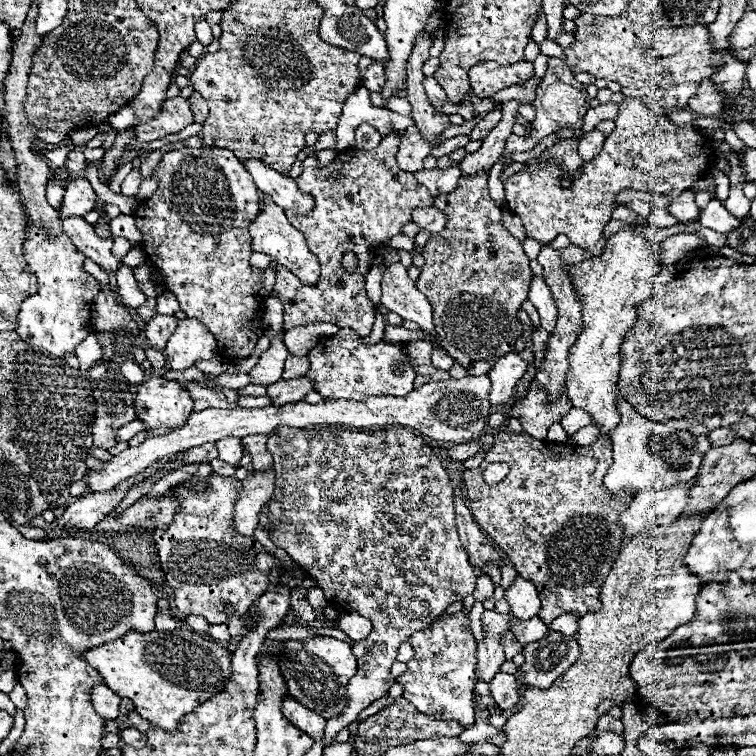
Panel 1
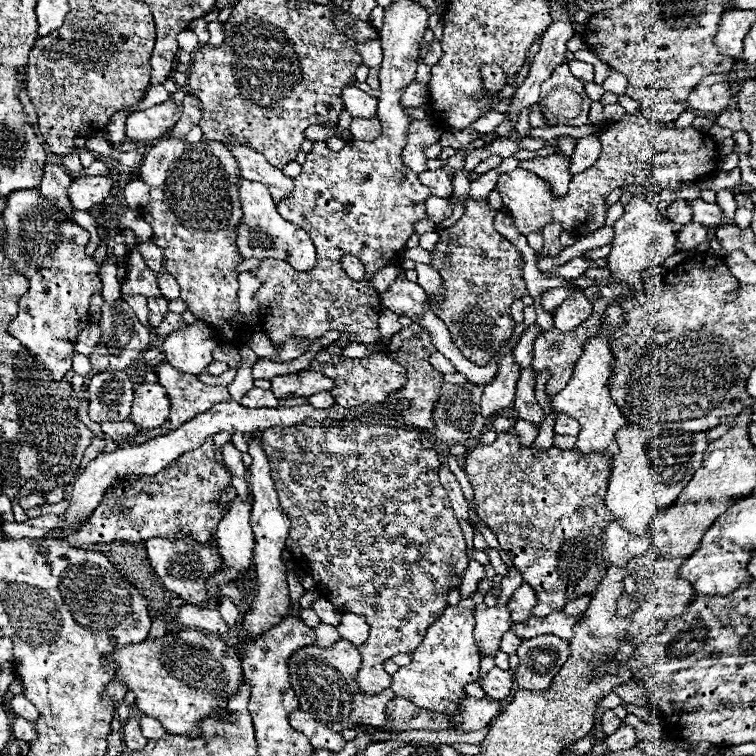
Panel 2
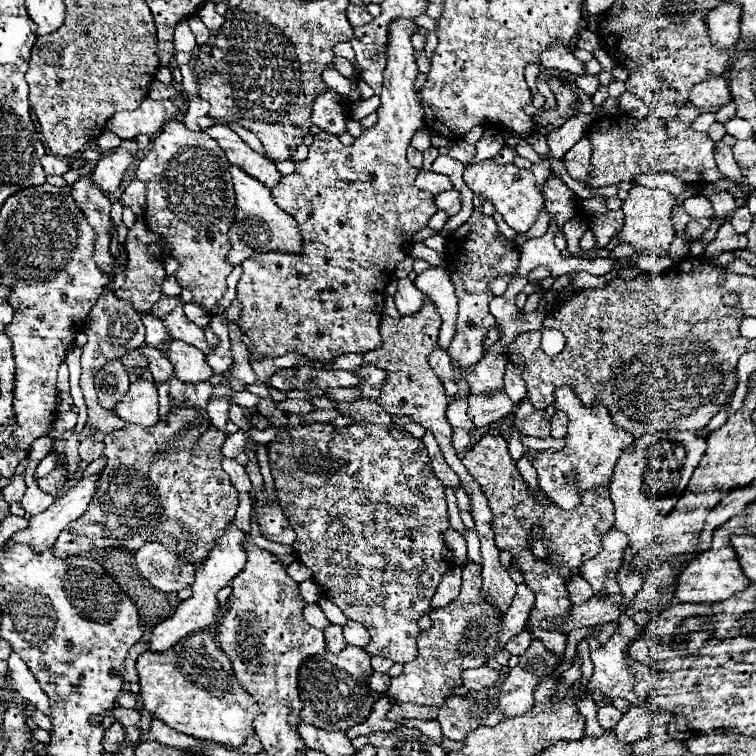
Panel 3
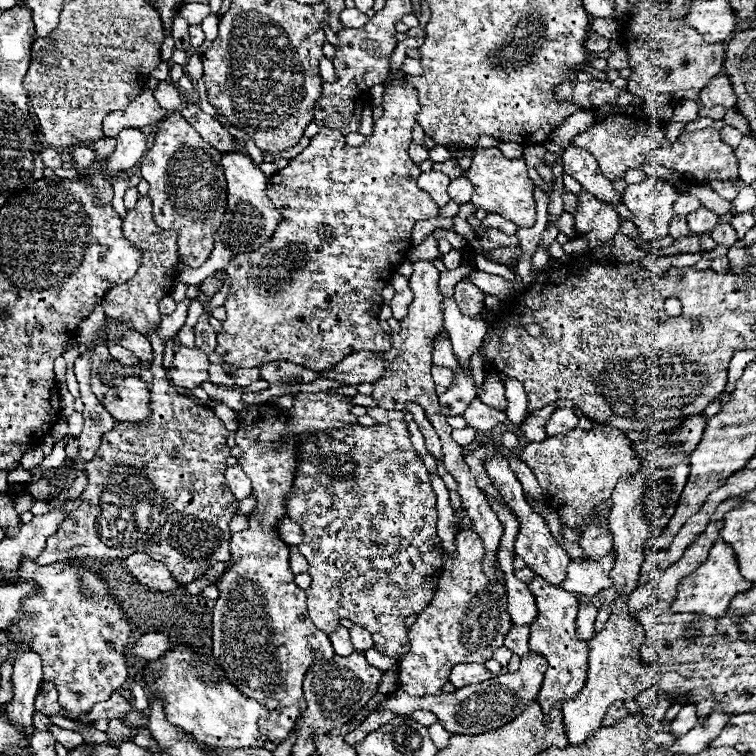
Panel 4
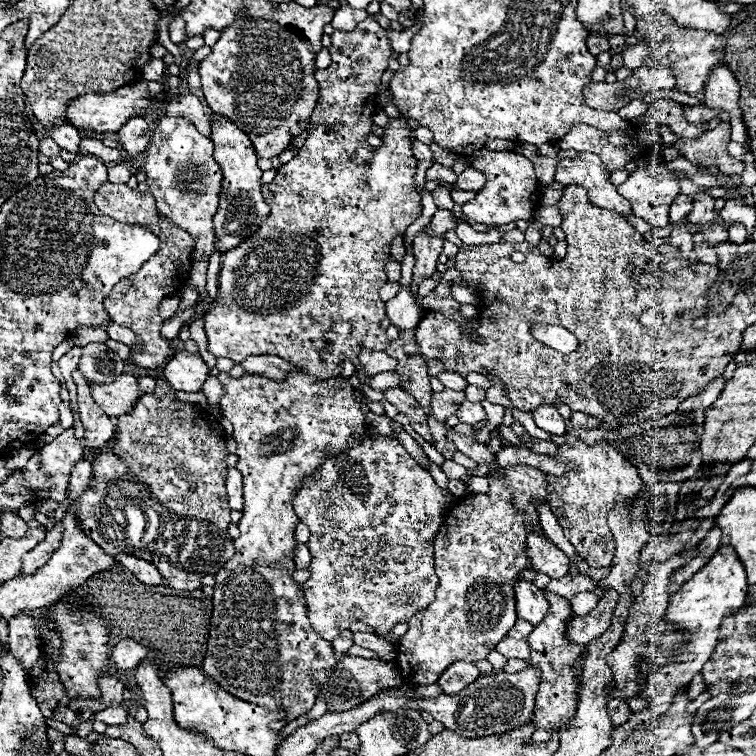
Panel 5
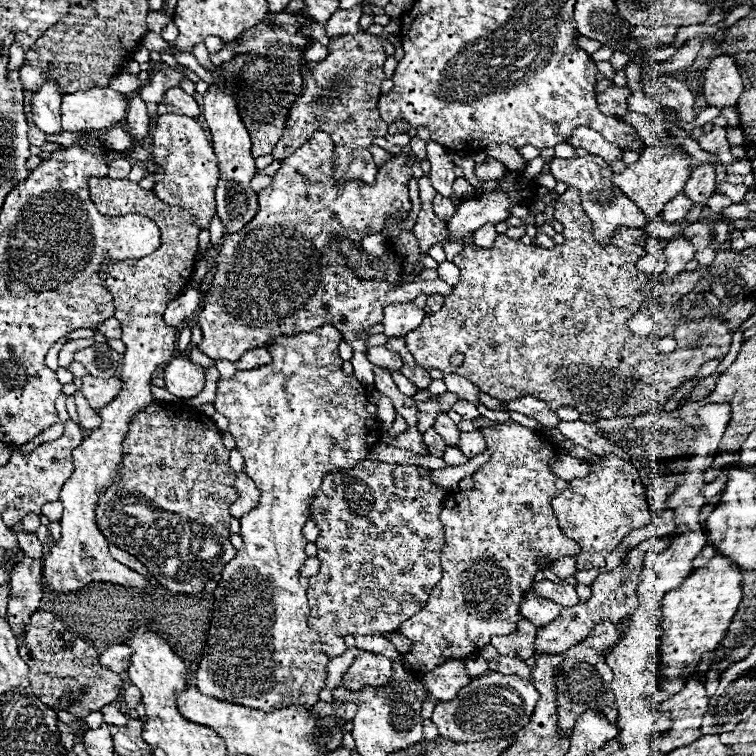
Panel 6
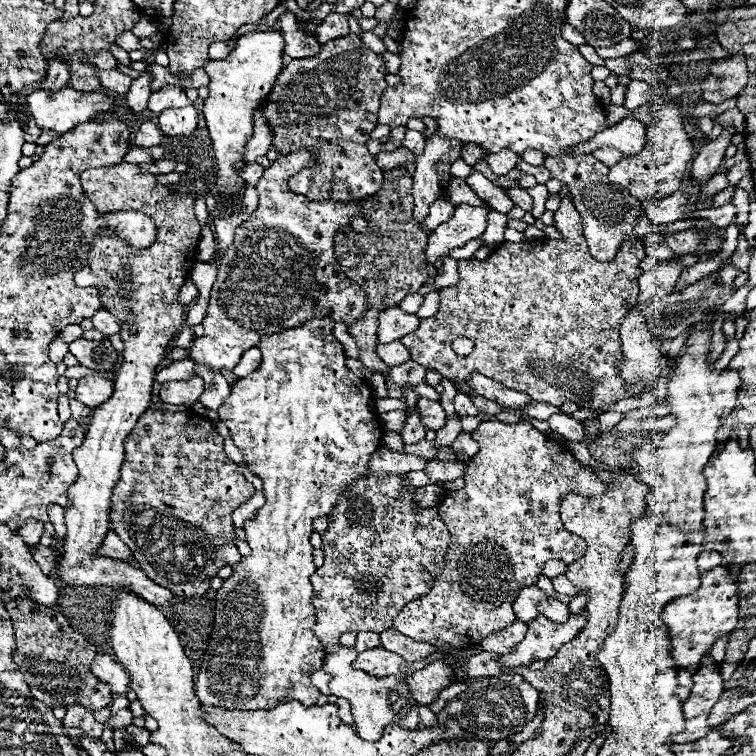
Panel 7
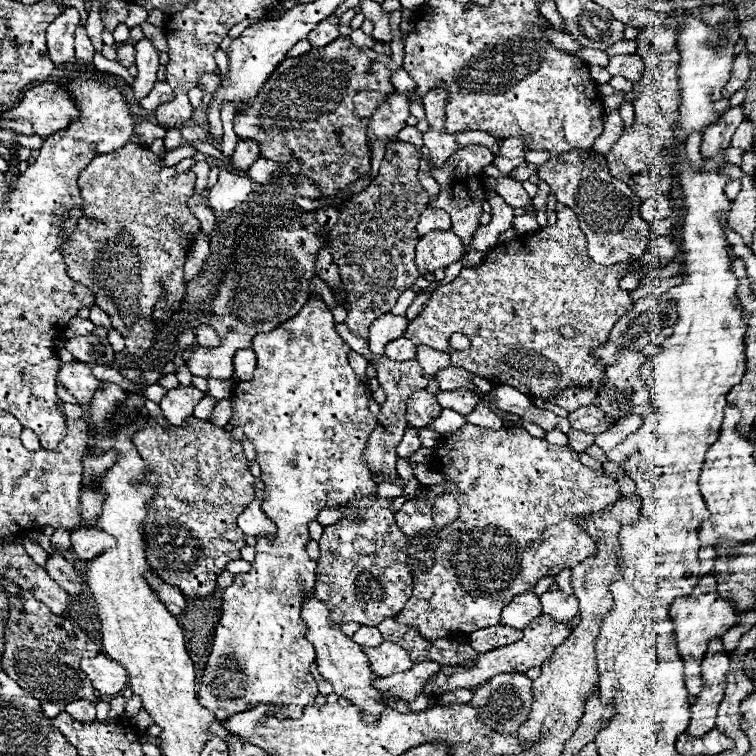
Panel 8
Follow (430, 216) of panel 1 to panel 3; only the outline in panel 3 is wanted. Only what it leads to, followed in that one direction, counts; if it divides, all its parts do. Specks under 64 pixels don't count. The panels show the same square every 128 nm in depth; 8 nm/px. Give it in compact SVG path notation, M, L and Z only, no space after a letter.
M448 190L446 194L436 194L434 204L438 210L444 210L446 214L454 216L460 212L460 192L458 190Z

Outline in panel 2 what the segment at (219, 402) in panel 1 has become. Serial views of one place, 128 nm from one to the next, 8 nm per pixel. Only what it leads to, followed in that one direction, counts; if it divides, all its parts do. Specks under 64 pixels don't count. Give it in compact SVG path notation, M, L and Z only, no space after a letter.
M162 362L158 366L158 382L168 390L170 398L172 398L172 414L170 414L168 432L176 430L186 420L190 420L198 414L204 414L214 404L230 398L228 388L202 384L196 376L174 370L168 362Z

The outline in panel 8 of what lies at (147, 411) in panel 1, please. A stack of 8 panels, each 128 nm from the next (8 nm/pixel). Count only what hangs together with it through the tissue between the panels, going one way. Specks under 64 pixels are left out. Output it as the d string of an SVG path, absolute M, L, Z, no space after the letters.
M82 362L62 364L58 372L58 380L78 400L80 406L88 406L96 390L102 386L102 382L92 376L92 370Z

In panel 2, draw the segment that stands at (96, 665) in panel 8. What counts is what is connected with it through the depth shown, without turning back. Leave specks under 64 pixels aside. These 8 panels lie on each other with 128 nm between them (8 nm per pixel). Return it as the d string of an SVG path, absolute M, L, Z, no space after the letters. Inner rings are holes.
M236 498L228 510L228 514L220 520L216 528L216 544L220 548L224 566L214 578L210 578L208 588L210 594L218 592L218 586L222 582L228 582L228 578L234 578L240 570L246 570L252 562L252 546L254 546L254 534L250 528L250 512L252 512L254 498ZM186 604L186 606L180 608L176 622L182 624L184 628L208 630L208 632L218 634L218 636L224 636L224 634L230 632L230 628L226 626L226 622L220 618L216 604L208 604L208 606L204 606L204 608Z

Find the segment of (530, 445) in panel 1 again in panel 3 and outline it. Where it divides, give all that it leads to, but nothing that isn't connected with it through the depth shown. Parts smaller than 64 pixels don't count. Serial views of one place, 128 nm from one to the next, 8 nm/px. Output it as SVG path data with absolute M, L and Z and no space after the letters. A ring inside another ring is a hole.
M484 436L474 444L474 448L462 458L470 476L480 484L490 512L494 516L492 530L495 534L495 545L502 552L512 554L512 564L522 572L526 586L536 594L536 604L530 612L530 630L534 639L540 640L548 650L562 656L567 644L567 635L561 631L545 631L540 628L540 620L554 618L562 620L568 616L570 600L566 590L566 578L580 576L580 568L586 560L598 554L600 538L614 524L614 504L610 502L608 488L600 486L594 490L580 492L580 504L574 510L558 508L544 492L530 494L522 474L518 472L514 460L508 454L508 442L502 436ZM532 528L542 528L542 542L548 546L550 560L538 558L532 554ZM555 633L555 634L553 634Z

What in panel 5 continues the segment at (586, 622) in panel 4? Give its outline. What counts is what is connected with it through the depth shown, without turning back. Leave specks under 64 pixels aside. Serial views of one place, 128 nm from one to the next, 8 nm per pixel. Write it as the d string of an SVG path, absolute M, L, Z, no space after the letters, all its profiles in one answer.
M580 592L571 600L572 610L576 616L584 616L586 612L596 608L598 601L599 598L595 592Z

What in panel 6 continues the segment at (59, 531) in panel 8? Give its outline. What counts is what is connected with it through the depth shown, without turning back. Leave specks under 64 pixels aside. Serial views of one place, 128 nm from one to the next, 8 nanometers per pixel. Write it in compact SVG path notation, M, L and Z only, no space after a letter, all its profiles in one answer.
M46 502L46 506L42 506L42 516L50 518L52 522L60 520L60 514L62 514L62 504L60 502Z

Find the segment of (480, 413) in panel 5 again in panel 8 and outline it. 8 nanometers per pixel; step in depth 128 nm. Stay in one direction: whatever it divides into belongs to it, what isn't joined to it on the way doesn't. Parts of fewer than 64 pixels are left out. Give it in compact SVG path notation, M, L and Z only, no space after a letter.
M462 388L460 390L452 390L452 392L438 392L436 398L438 398L442 408L456 410L462 416L470 414L480 402L480 398L476 394L470 394L470 390L462 390Z

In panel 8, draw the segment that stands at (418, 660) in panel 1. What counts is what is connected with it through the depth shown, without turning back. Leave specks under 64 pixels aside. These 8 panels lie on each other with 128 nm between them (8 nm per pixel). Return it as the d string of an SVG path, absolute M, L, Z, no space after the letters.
M464 424L458 432L444 436L442 446L434 450L432 466L454 484L428 486L426 500L406 500L396 512L398 528L412 538L414 534L426 534L434 528L432 504L438 496L452 494L460 504L458 518L440 530L440 546L436 548L434 566L428 572L416 572L412 596L394 616L396 622L414 626L424 638L450 638L456 632L468 636L480 628L496 626L502 608L516 594L530 590L544 576L556 576L564 568L574 568L594 554L596 546L592 538L576 526L572 516L602 510L620 498L616 480L586 468L570 446L554 446L544 438L530 436L524 428L488 430Z

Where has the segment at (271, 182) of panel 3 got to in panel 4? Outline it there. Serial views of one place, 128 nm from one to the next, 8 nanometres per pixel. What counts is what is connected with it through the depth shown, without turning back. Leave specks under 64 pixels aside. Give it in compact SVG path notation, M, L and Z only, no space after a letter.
M190 104L182 110L182 116L198 130L198 134L202 134L202 138L206 138L206 142L210 142L212 146L216 146L222 154L226 152L238 152L240 146L234 142L234 136L212 116L200 112L198 106Z

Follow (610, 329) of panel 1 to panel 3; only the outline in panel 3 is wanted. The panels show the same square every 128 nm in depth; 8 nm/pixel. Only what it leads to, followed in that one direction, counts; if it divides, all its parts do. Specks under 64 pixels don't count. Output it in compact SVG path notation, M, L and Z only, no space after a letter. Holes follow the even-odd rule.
M634 186L622 204L624 226L620 230L620 242L630 244L638 252L666 252L672 240L676 238L676 232L670 220L672 206L674 206L674 196L668 194L666 190ZM562 386L562 388L554 390L554 408L560 412L566 412L568 420L570 420L566 448L560 452L526 450L526 456L532 460L532 466L538 470L538 484L544 490L544 494L552 502L562 506L564 510L572 510L574 506L578 506L578 496L576 496L578 490L588 490L588 488L610 484L610 478L612 478L620 452L624 448L628 448L636 438L630 432L626 432L614 424L606 406L602 406L602 404L584 406L572 386ZM566 472L578 474L576 484L568 484L564 480Z

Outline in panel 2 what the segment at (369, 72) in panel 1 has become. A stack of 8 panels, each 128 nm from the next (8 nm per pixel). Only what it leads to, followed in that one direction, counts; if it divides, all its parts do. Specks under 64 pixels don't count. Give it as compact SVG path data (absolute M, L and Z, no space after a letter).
M372 40L372 42L366 42L366 44L356 44L356 50L358 54L362 56L364 64L370 68L370 74L368 74L368 84L378 90L380 82L378 82L378 70L380 70L380 62L382 62L382 50L380 50L380 42L378 40Z

